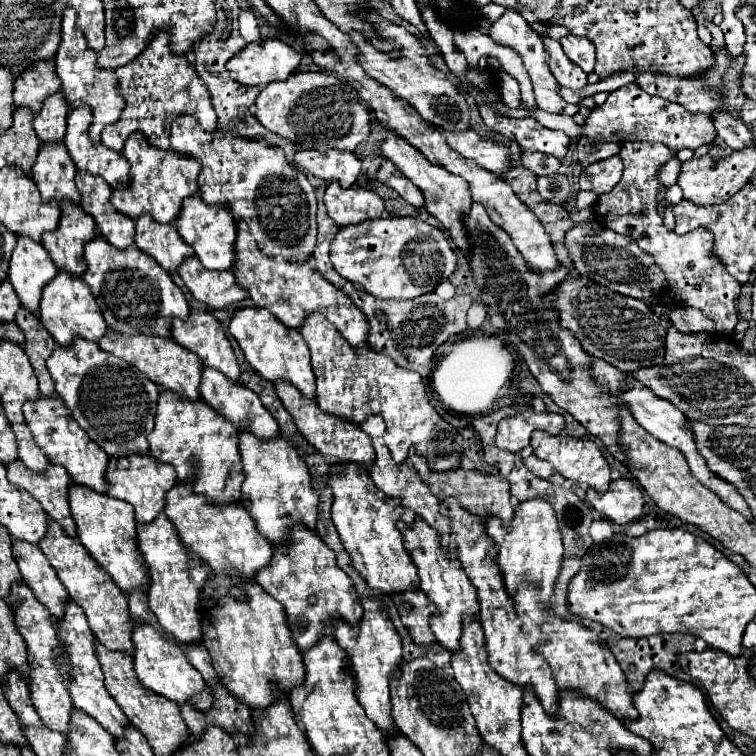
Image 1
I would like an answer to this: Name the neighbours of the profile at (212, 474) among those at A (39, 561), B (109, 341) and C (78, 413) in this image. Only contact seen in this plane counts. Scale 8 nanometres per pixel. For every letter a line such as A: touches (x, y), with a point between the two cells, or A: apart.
A: apart
B: touches (180, 396)
C: touches (154, 423)

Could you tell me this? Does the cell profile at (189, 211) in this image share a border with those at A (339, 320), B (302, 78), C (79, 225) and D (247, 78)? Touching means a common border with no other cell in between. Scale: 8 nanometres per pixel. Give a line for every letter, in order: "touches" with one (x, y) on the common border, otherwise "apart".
A: touches (235, 246)
B: apart
C: apart
D: apart

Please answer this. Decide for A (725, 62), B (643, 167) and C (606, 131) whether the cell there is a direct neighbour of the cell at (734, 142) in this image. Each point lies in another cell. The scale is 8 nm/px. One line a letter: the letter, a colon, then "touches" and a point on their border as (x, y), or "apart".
A: touches (726, 112)
B: apart
C: touches (714, 127)

